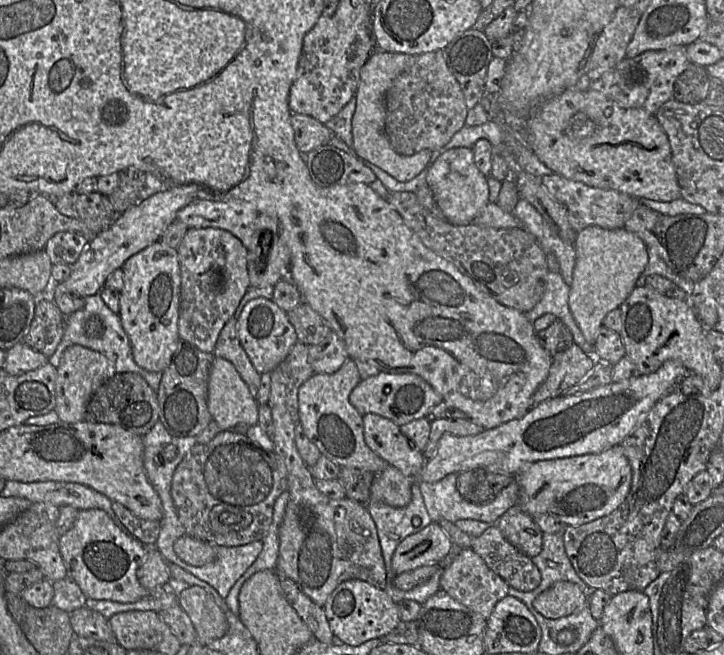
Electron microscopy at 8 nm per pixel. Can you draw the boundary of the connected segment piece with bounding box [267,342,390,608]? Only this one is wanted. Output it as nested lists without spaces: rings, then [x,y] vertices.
[[[297,342],[288,356],[270,373],[270,395],[267,405],[271,409],[274,431],[274,452],[282,459],[287,470],[290,494],[284,518],[279,529],[279,554],[276,573],[291,579],[315,604],[323,608],[330,594],[338,585],[348,580],[362,580],[388,591],[390,574],[385,564],[377,534],[376,524],[366,505],[347,497],[339,500],[322,494],[316,487],[316,479],[295,444],[295,429],[299,425],[298,391],[315,372],[309,363],[308,346]]]

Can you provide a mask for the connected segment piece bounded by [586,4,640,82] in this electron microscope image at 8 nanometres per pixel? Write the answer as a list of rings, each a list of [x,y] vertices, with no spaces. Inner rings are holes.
[[[620,5],[611,21],[597,37],[594,50],[586,65],[586,77],[594,82],[606,72],[626,59],[627,46],[630,43],[640,14]]]

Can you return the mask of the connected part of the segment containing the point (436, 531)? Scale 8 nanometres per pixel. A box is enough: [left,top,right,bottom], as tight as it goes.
[391,523,453,576]

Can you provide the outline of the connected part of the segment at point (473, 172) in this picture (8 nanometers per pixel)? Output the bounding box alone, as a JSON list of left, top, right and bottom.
[425,147,491,226]

